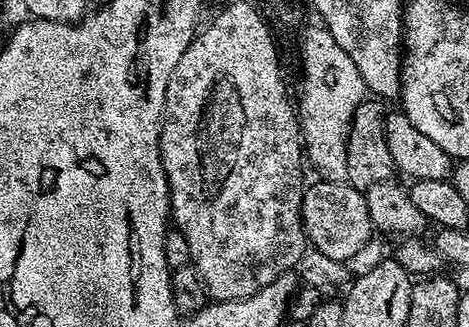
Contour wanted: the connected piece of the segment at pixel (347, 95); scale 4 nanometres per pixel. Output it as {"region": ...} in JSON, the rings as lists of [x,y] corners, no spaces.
{"region":[[[325,27],[310,29],[302,37],[302,98],[296,101],[296,116],[300,122],[304,153],[312,164],[318,168],[317,176],[323,181],[344,181],[348,175],[346,158],[346,140],[350,134],[350,124],[358,105],[367,96],[368,90],[356,63],[348,57],[348,51],[332,39]]]}

